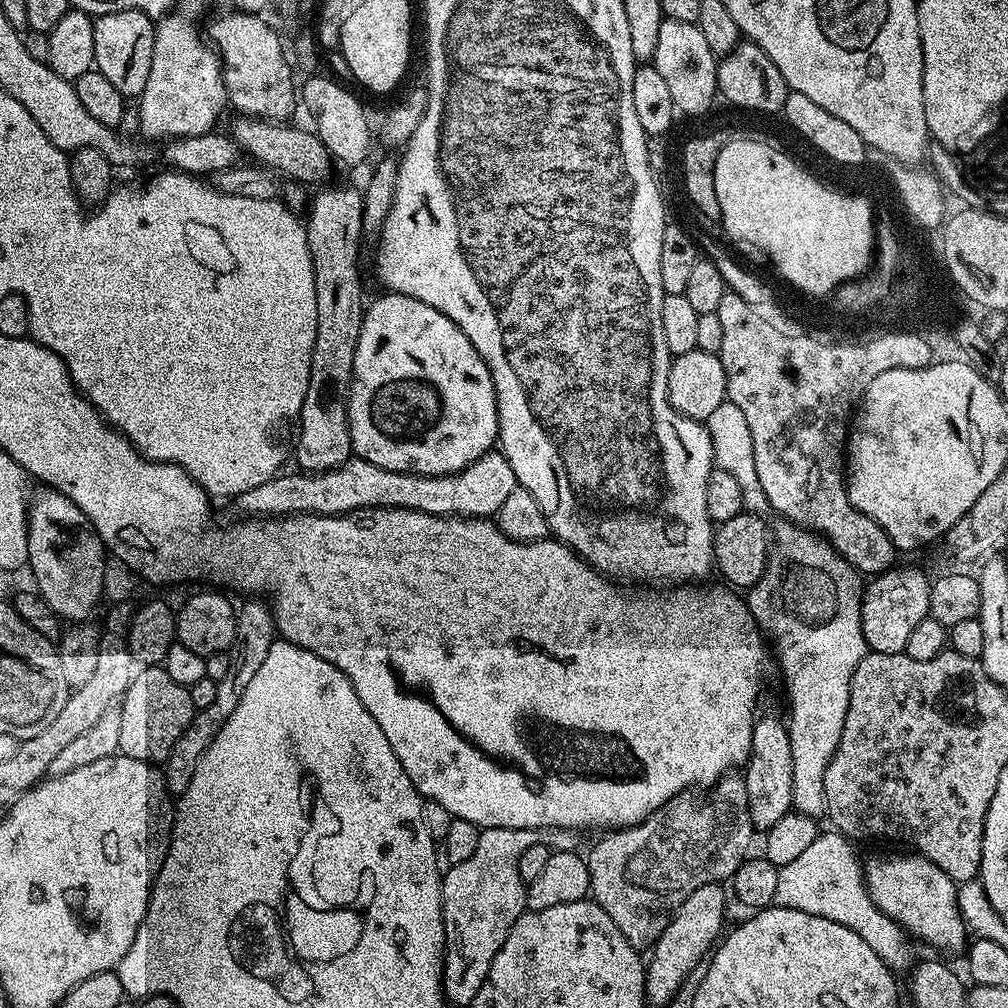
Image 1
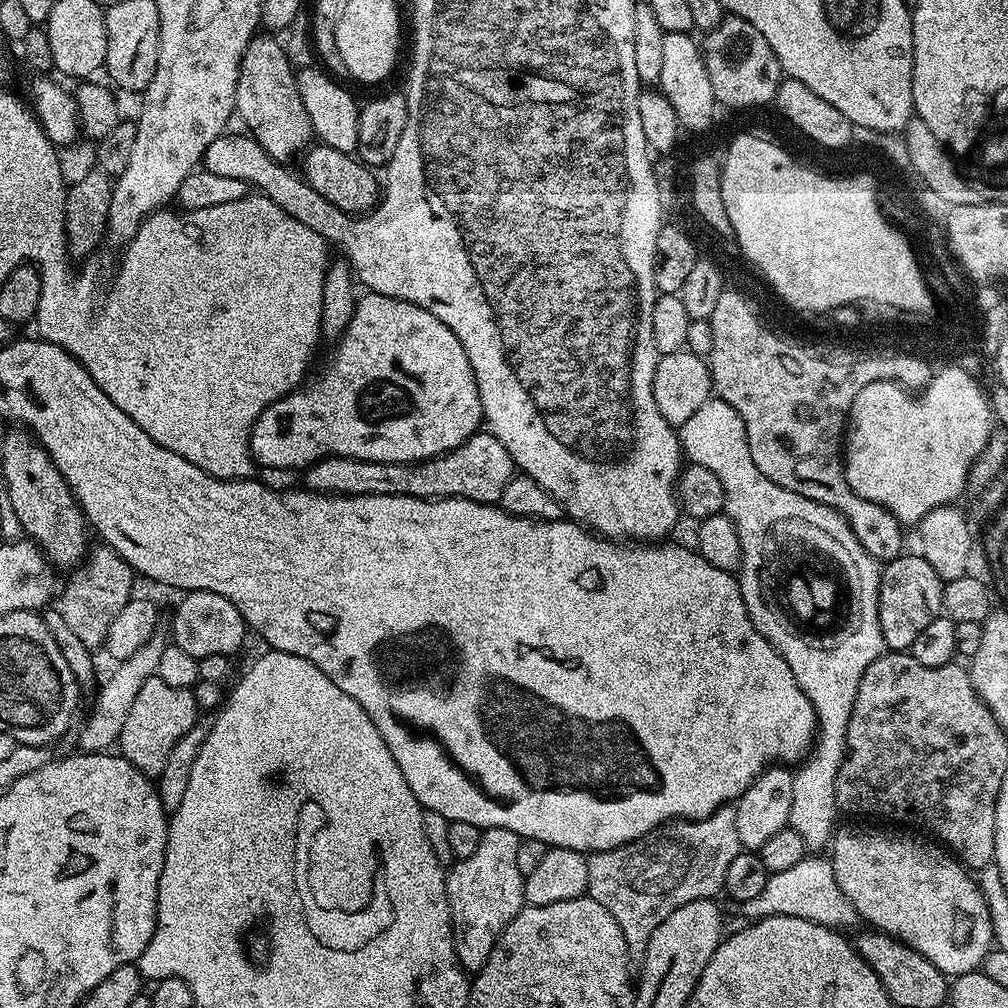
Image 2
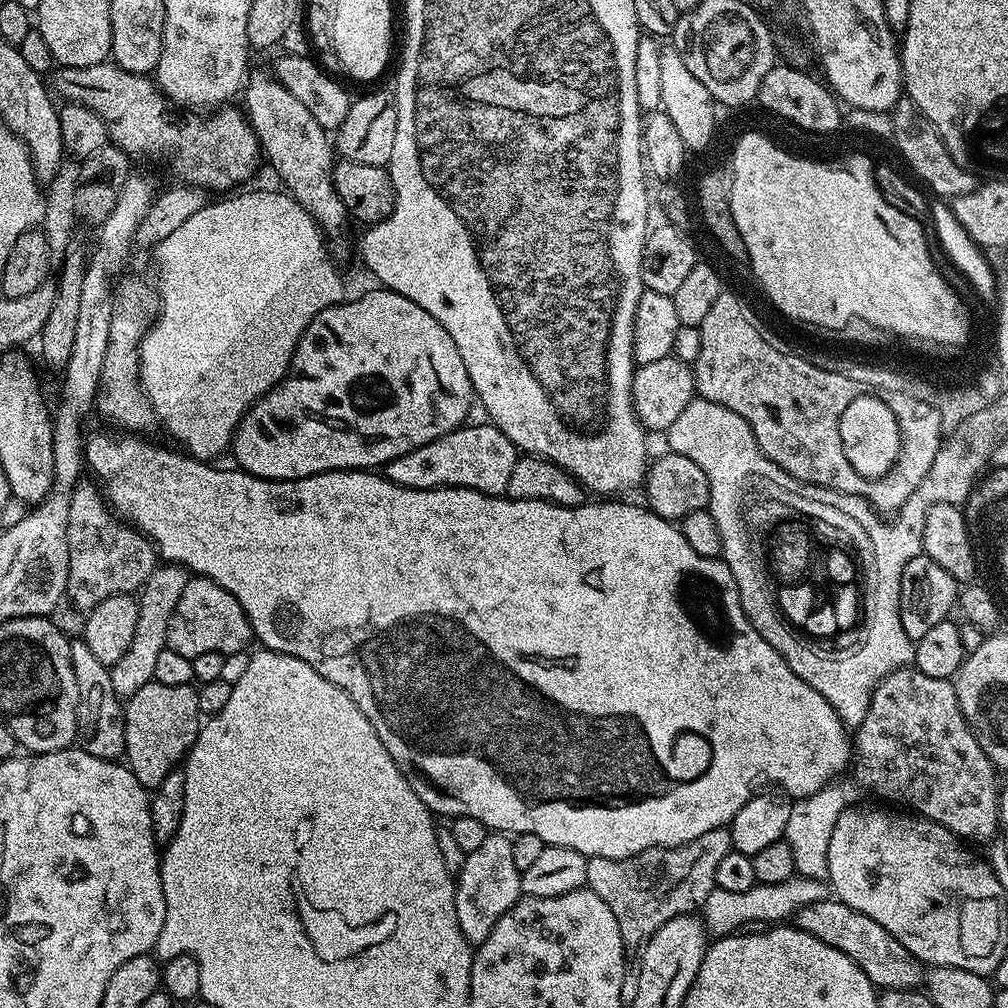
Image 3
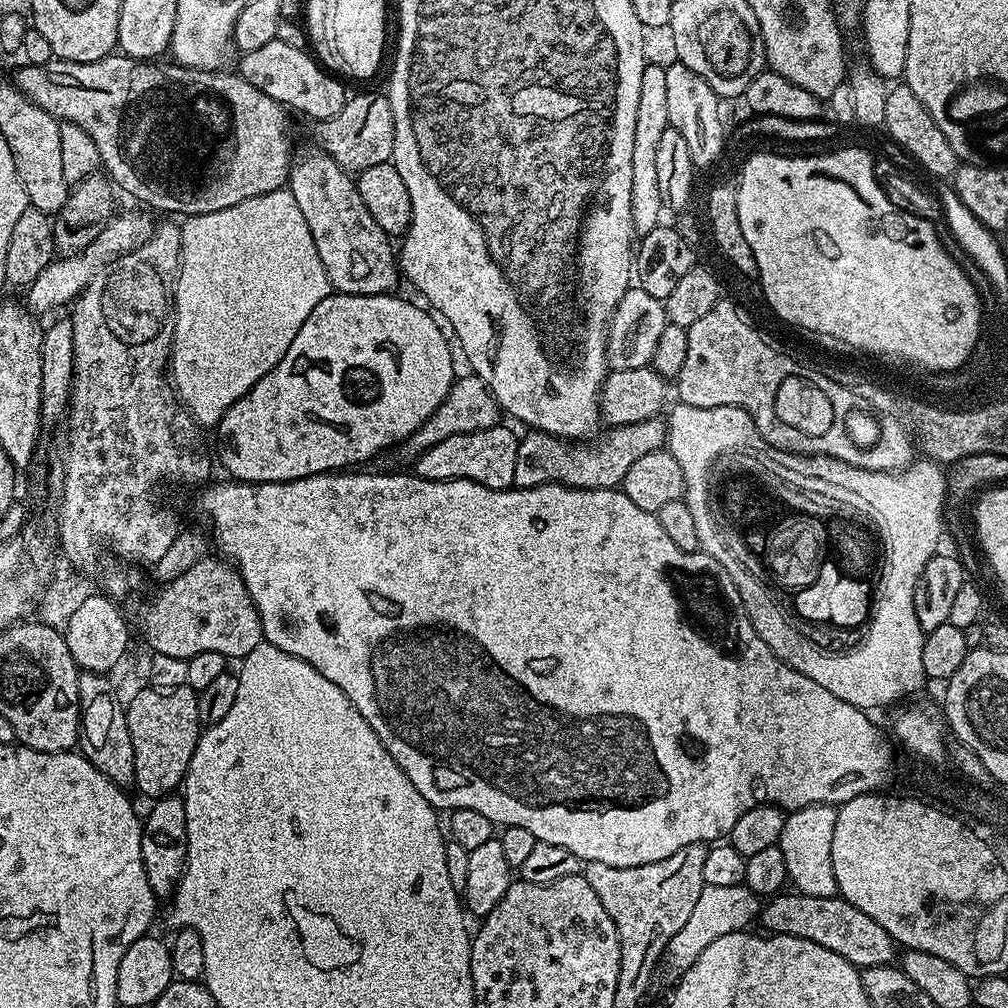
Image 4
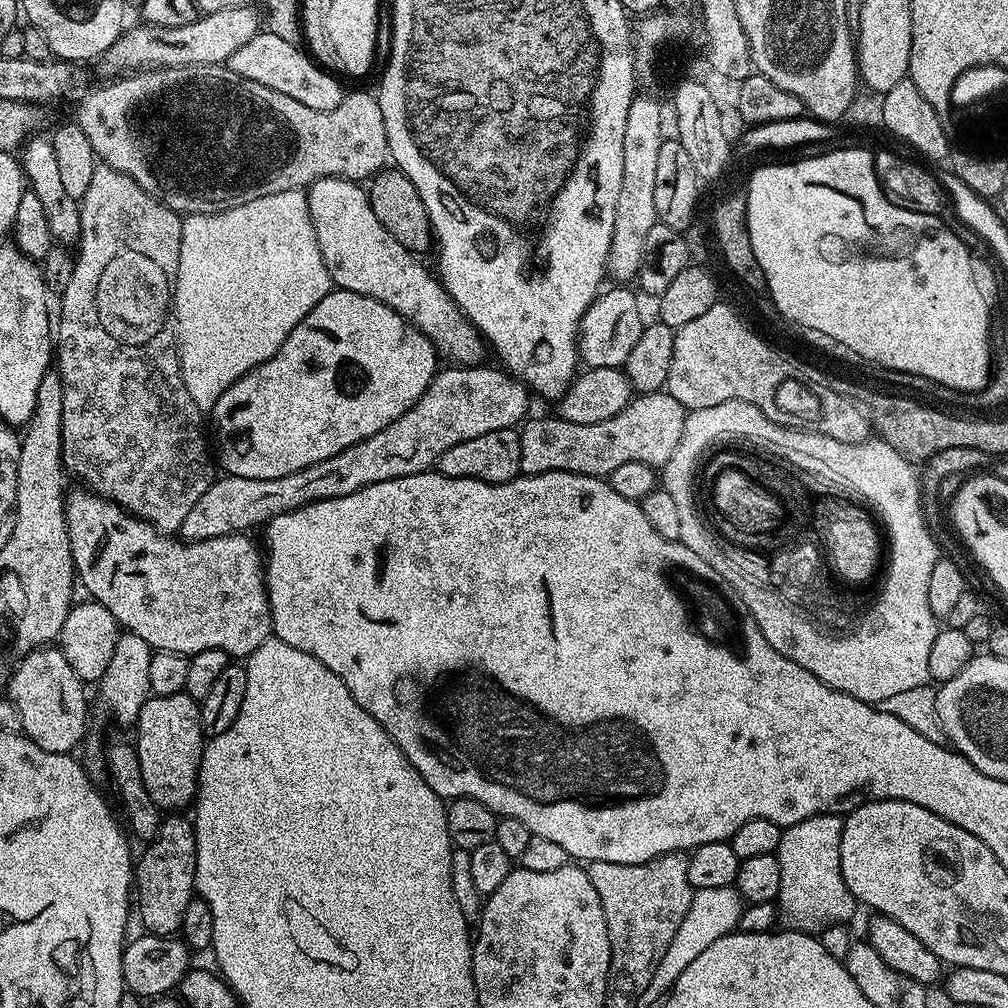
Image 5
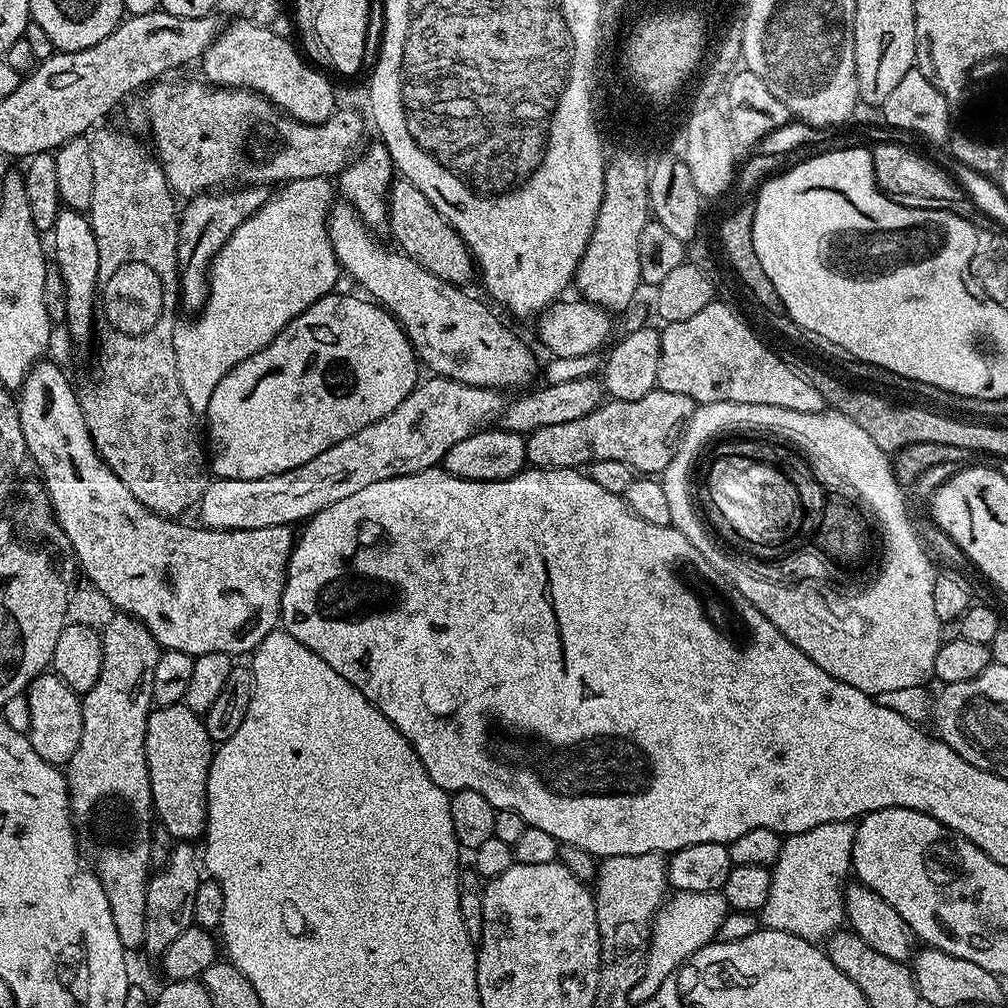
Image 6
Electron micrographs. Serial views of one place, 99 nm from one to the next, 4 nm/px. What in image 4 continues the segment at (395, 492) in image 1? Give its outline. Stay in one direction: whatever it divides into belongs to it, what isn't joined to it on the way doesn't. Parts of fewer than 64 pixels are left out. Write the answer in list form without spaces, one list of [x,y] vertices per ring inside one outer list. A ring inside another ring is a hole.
[[[504,427],[474,430],[470,434],[454,434],[454,438],[438,442],[438,446],[430,446],[430,450],[416,457],[415,475],[424,480],[469,480],[494,490],[513,487],[518,436]]]

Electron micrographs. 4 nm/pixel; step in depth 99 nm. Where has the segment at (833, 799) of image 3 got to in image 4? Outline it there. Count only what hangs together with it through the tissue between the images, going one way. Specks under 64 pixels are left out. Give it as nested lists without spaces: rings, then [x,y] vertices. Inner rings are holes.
[[[813,804],[793,809],[784,820],[779,846],[785,855],[786,870],[791,885],[805,896],[832,897],[837,895],[837,879],[834,878],[831,843],[837,822],[833,805]],[[744,883],[738,886],[710,886],[705,884],[702,894],[698,894],[698,902],[694,905],[694,910],[690,913],[689,920],[682,925],[682,930],[670,938],[662,966],[662,972],[674,978],[680,977],[714,942],[717,938],[723,938],[726,934],[743,932],[749,927],[748,923],[755,921],[759,917],[762,907],[761,897],[755,896]]]

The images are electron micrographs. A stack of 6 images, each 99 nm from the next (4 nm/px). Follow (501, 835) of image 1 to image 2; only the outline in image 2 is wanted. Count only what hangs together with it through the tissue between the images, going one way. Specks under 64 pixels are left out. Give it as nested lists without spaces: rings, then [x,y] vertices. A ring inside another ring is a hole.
[[[486,828],[480,833],[480,841],[474,854],[465,860],[456,860],[446,872],[446,894],[452,915],[452,941],[461,968],[469,974],[479,972],[480,967],[490,958],[490,950],[498,942],[502,930],[510,926],[512,919],[525,908],[524,875],[518,870],[518,846],[522,837],[514,830]]]

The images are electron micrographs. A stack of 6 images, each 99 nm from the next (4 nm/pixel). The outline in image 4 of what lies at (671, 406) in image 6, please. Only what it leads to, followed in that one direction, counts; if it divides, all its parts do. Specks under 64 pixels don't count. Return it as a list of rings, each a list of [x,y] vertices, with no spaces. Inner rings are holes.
[[[660,418],[633,424],[618,424],[607,430],[608,433],[603,433],[604,440],[597,439],[595,442],[564,440],[554,434],[525,431],[525,436],[521,435],[518,439],[518,454],[514,465],[515,487],[565,484],[567,488],[620,488],[631,464],[637,458],[664,448],[668,438],[665,421]]]

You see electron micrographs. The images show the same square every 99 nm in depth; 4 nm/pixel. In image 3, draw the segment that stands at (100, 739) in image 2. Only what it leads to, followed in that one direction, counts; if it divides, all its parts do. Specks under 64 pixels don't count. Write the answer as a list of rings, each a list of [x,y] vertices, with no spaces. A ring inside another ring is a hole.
[[[164,562],[154,569],[144,587],[140,589],[138,593],[140,617],[138,626],[134,626],[134,638],[130,642],[130,650],[126,650],[126,654],[122,654],[122,658],[118,658],[118,662],[110,668],[117,696],[121,698],[133,696],[138,690],[142,690],[142,686],[153,680],[158,654],[162,654],[162,650],[168,647],[168,627],[174,614],[174,606],[178,606],[178,598],[182,598],[182,590],[186,590],[189,579],[190,573],[187,568]]]

